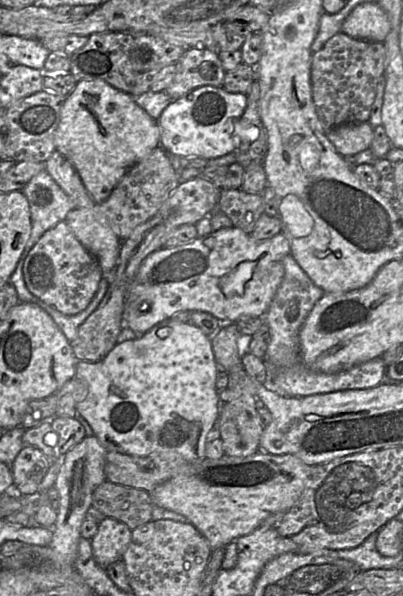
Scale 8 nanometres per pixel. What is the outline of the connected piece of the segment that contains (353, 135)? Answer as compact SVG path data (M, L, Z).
M368 122L342 124L326 132L326 137L340 156L354 156L370 148L372 126Z

